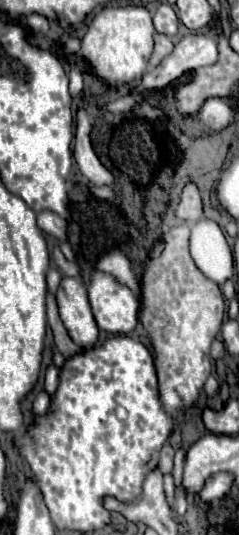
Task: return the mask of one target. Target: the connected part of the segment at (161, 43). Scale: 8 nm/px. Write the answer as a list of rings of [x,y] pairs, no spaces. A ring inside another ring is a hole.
[[[154,34],[154,52],[152,52],[152,58],[150,58],[150,66],[154,68],[154,66],[158,66],[160,62],[162,62],[162,58],[164,56],[168,56],[170,52],[172,52],[172,48],[174,48],[174,44],[172,44],[172,40],[168,38],[168,36],[164,36],[164,34]]]

